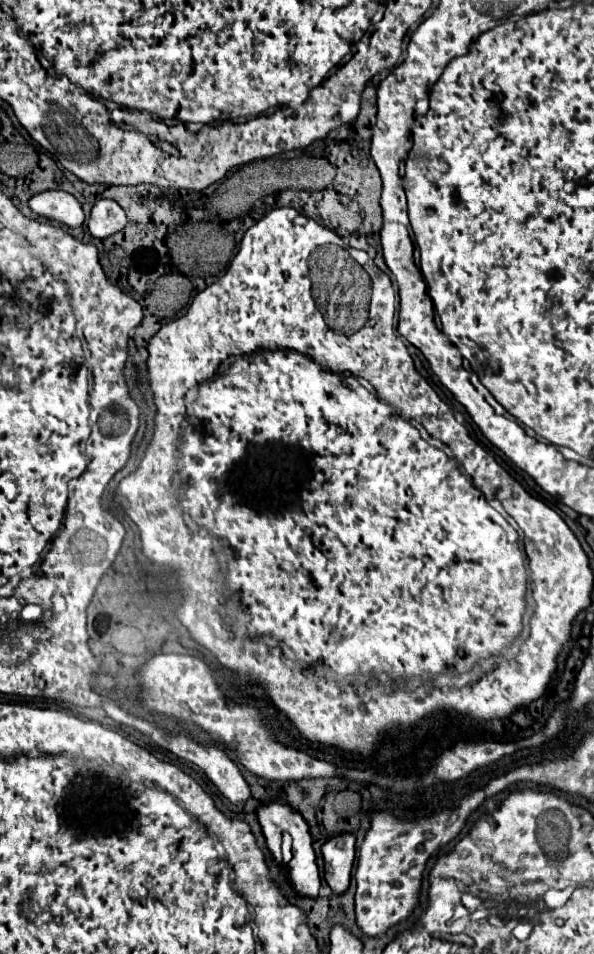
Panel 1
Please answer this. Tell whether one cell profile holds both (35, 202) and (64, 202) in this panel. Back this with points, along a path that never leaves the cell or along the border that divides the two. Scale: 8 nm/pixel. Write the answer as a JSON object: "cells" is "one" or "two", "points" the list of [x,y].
{"cells":"one","points":[[50,199]]}

